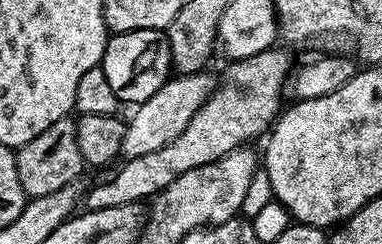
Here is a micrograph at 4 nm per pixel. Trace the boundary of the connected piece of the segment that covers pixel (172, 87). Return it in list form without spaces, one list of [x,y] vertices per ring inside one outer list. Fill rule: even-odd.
[[[196,73],[193,75],[176,74],[168,78],[149,101],[138,104],[131,115],[131,119],[126,120],[125,141],[121,141],[121,155],[124,160],[133,157],[145,157],[145,153],[153,153],[165,145],[169,145],[181,133],[185,131],[185,125],[193,119],[193,113],[205,105],[205,101],[211,96],[212,91],[217,86],[216,80],[210,79],[207,73]]]

